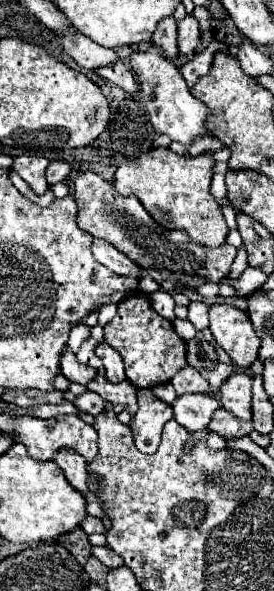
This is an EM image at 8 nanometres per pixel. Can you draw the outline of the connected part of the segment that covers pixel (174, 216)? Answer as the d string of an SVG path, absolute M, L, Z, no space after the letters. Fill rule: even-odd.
M158 147L142 153L136 159L124 161L114 175L114 187L120 195L136 195L148 209L152 219L166 229L186 231L194 243L206 247L218 247L226 243L228 225L220 211L220 205L210 193L210 179L214 169L212 153L198 157L176 155L168 147Z

